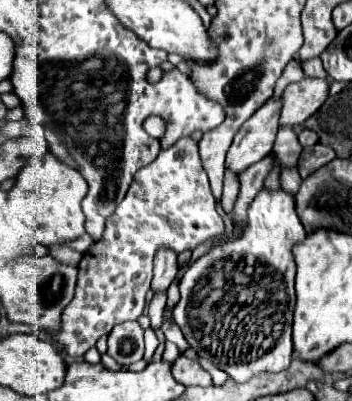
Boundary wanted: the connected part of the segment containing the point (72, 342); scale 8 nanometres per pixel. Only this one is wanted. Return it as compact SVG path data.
M190 136L180 138L174 146L162 150L158 158L144 166L140 172L136 172L134 182L126 194L126 198L116 206L114 214L106 220L106 232L104 236L92 244L92 248L84 254L80 266L78 266L78 284L76 284L76 296L66 306L62 314L62 328L60 332L52 334L54 340L64 344L66 352L70 356L82 356L88 348L96 344L96 340L104 334L110 334L110 330L118 322L136 320L144 312L146 304L146 292L152 282L152 258L154 252L160 246L168 246L174 252L194 250L196 244L218 236L224 232L224 222L216 210L208 176L204 174L200 154L198 154L198 142Z

